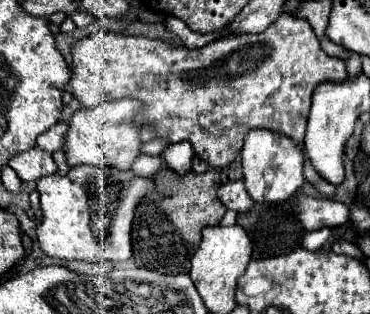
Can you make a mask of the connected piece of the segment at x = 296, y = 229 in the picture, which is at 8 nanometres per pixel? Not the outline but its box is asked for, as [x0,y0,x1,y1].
[238,198,306,258]

